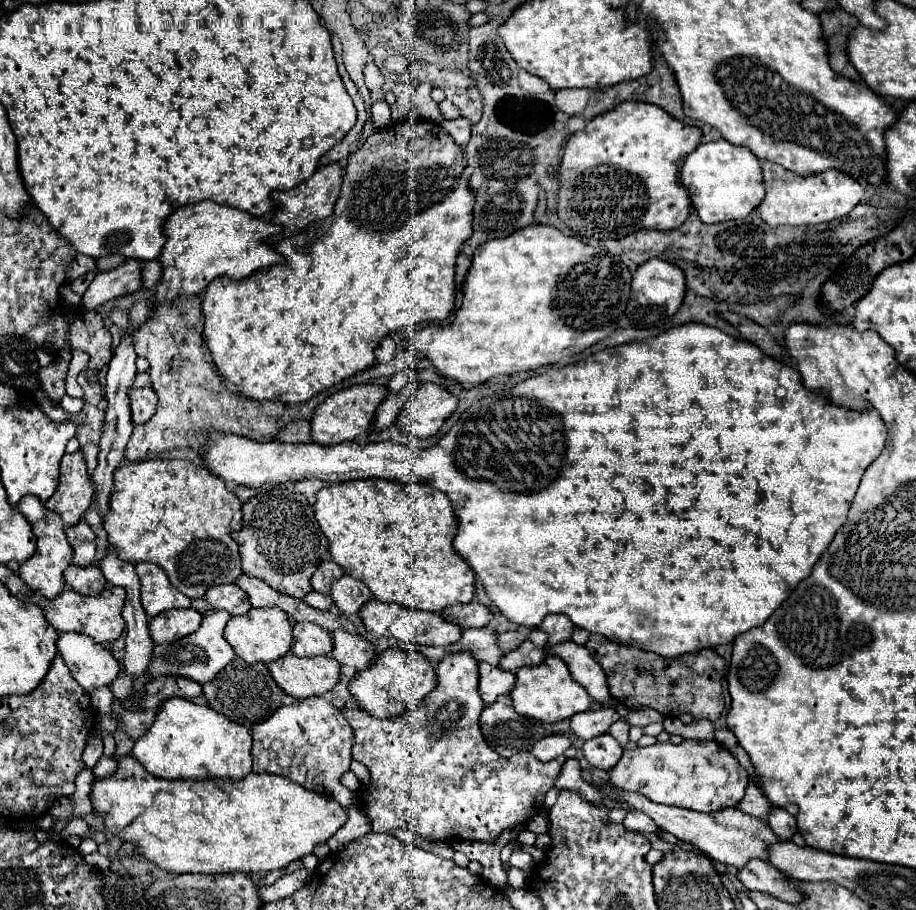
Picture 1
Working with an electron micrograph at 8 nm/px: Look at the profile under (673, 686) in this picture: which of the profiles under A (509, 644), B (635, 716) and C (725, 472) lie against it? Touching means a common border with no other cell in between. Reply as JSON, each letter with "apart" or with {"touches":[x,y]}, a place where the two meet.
{"A":"apart","B":{"touches":[648,708]},"C":{"touches":[648,651]}}

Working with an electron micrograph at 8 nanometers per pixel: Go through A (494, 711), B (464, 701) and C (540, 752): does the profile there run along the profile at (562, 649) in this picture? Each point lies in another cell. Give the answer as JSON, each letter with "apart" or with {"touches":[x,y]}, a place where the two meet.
{"A":"apart","B":"apart","C":"apart"}

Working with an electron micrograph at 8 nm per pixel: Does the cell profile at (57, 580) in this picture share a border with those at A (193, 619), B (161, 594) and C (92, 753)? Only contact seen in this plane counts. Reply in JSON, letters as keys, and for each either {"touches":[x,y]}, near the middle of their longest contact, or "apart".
{"A":"apart","B":"apart","C":"apart"}

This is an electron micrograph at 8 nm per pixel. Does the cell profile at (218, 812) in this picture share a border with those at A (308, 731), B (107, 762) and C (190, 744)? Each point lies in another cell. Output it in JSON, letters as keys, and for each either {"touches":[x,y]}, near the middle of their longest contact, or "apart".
{"A":{"touches":[301,786]},"B":{"touches":[109,774]},"C":{"touches":[184,778]}}

